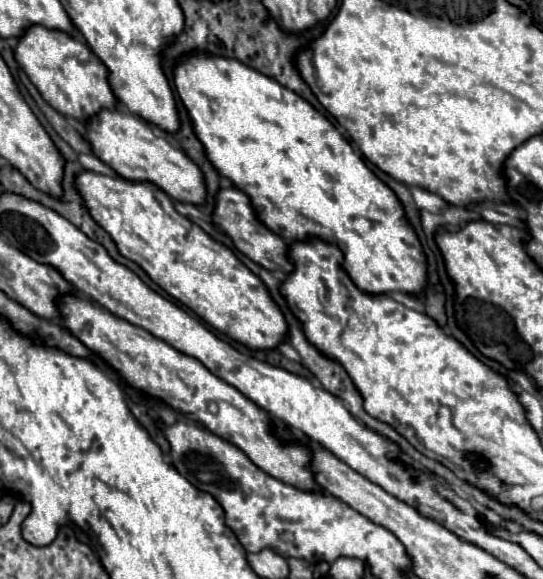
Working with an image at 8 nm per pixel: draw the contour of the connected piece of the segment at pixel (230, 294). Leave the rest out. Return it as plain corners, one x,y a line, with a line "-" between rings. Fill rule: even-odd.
82,170
74,178
74,186
88,208
90,216
98,226
102,226
118,246
118,252
136,262
164,292
180,300
184,306
194,310
206,324
216,328
222,334
242,342
252,350
272,350
276,348
288,332
280,308
272,302
264,282
252,274
226,246
214,242
200,226
192,224
188,218
180,216
174,210
172,200
152,182
134,182
122,176
106,176
92,170

